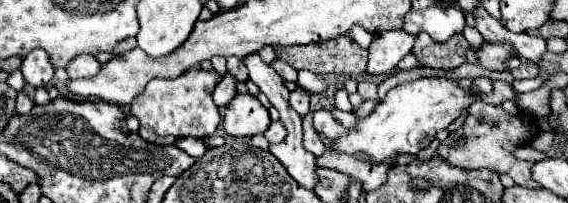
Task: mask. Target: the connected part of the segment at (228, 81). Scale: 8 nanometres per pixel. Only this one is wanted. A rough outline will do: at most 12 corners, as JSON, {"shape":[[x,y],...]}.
{"shape":[[226,75],[214,89],[216,107],[226,107],[236,95],[234,77]]}

